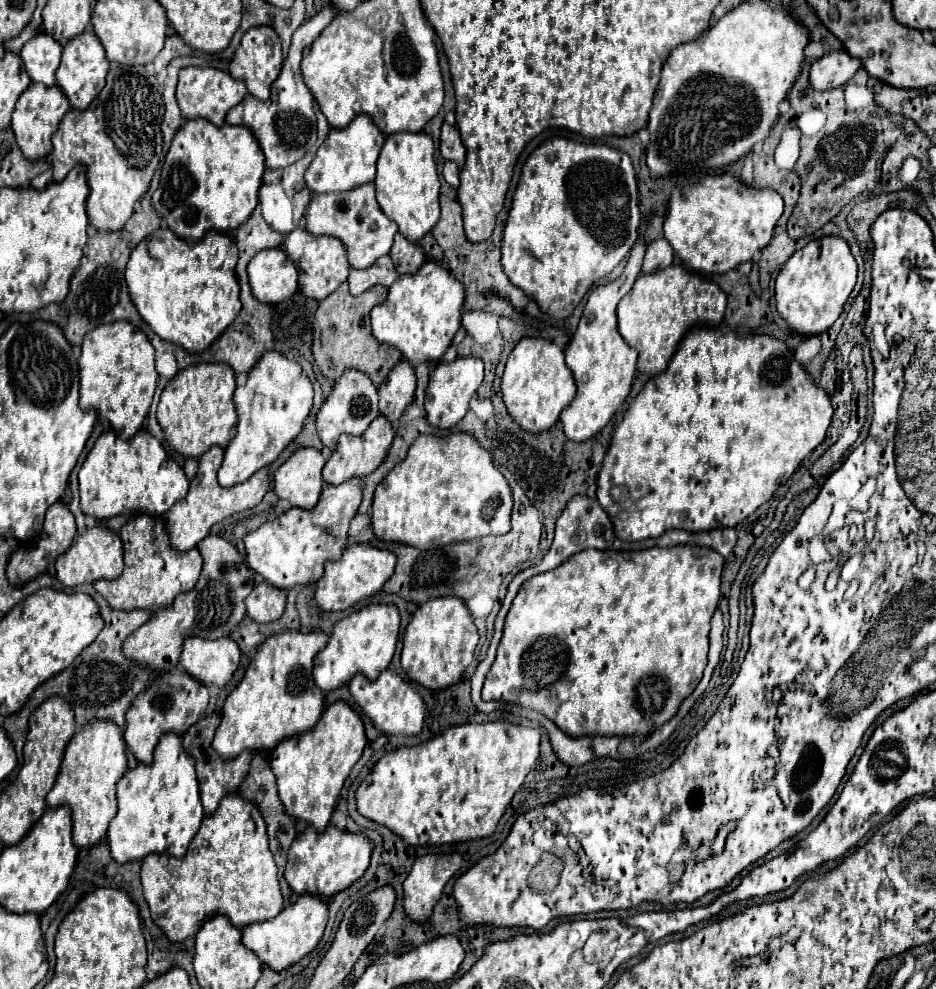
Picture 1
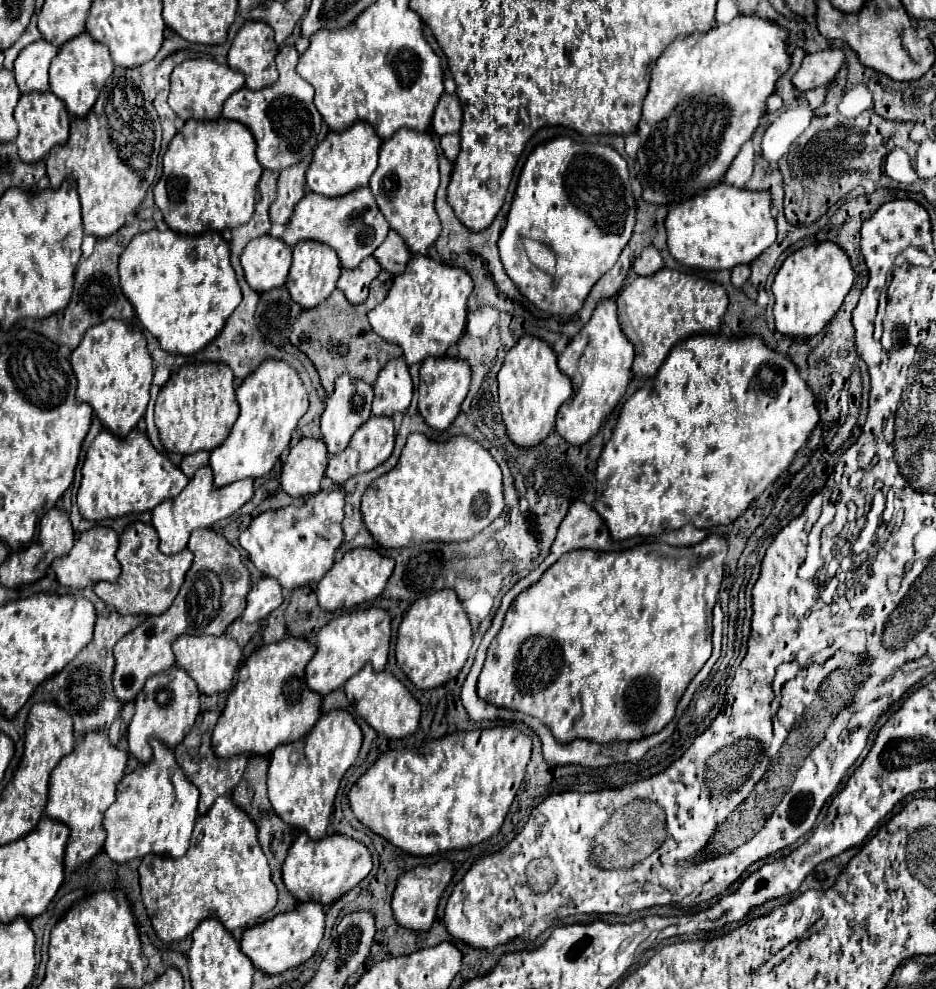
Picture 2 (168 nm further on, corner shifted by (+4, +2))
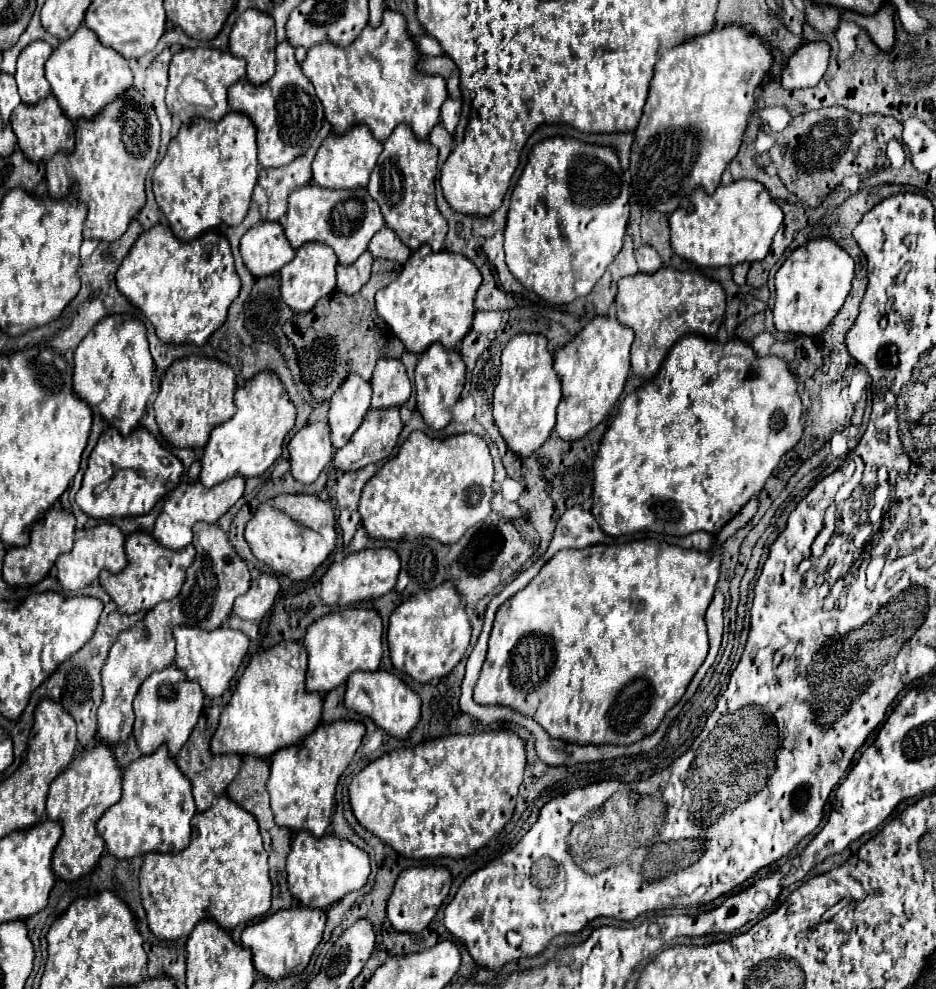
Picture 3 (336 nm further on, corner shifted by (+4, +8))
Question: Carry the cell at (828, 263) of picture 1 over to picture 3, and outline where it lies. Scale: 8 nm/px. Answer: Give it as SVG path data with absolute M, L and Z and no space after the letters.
M831 238L809 240L799 246L779 268L775 276L775 310L773 322L779 332L817 336L841 310L847 294L851 292L851 282L855 278L853 258L837 246Z

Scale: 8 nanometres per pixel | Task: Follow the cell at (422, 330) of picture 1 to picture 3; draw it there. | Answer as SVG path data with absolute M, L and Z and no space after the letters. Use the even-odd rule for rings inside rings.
M421 246L409 256L399 278L377 292L377 312L409 352L421 354L433 342L441 342L445 348L455 348L473 324L479 284L481 272L467 256L447 250L431 252L431 248ZM453 286L457 288L457 294L451 294Z

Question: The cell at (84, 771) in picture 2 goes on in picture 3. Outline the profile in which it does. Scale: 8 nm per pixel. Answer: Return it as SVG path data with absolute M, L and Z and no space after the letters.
M101 742L91 754L75 756L73 762L65 768L65 772L61 772L53 780L47 796L47 816L51 820L61 822L63 826L63 836L51 860L51 868L57 878L71 882L85 876L97 866L105 850L105 844L103 838L97 834L95 824L105 814L105 810L119 800L119 796L121 796L121 770L117 768L115 754Z

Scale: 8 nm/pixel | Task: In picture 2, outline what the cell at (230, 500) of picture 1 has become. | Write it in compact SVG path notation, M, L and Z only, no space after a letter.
M203 466L195 472L195 476L189 480L189 484L181 490L177 498L171 500L171 504L159 504L153 510L153 528L159 534L159 548L165 554L177 554L187 548L187 540L193 530L197 528L209 528L211 524L229 518L235 510L239 510L243 504L247 504L253 498L253 478L243 478L241 482L233 482L223 488L213 486L213 472L209 466Z

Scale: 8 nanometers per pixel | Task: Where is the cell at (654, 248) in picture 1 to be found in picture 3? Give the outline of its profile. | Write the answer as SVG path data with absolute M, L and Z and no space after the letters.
M639 246L635 250L635 258L637 258L637 264L639 264L641 272L653 274L653 272L657 272L661 268L661 258L651 246Z

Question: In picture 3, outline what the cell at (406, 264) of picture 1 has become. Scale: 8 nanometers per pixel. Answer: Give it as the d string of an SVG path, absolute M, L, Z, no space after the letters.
M383 226L369 242L369 250L373 254L373 258L387 258L387 260L395 260L399 264L405 264L407 258L411 256L411 250L397 238L397 234L393 230L389 230L387 226Z

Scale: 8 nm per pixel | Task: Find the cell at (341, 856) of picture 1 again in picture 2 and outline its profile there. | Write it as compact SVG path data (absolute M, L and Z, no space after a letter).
M305 832L293 842L289 854L283 862L283 882L287 890L299 902L319 902L323 906L333 904L345 892L355 888L371 872L371 852L361 842L343 836L331 834L321 840L311 840Z

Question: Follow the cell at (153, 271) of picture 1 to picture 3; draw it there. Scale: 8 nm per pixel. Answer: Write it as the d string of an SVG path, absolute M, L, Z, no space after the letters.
M155 224L137 238L129 254L123 258L115 278L119 292L151 320L157 336L167 344L203 344L225 322L227 310L241 288L229 242L223 236L205 232L191 242L181 242L165 224Z

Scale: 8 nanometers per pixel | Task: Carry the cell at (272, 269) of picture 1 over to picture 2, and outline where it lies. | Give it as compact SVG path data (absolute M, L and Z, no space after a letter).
M261 236L249 242L241 254L245 280L259 294L283 286L291 266L291 248L273 236Z

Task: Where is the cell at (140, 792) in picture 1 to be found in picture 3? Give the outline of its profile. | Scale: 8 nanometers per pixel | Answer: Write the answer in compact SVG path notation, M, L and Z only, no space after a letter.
M161 744L155 754L141 756L123 770L123 794L117 804L113 804L97 822L97 832L105 840L105 846L111 856L117 858L135 858L147 852L181 852L189 844L191 836L191 818L195 814L191 784L185 780L183 772L177 768L175 760L169 756L167 744Z

